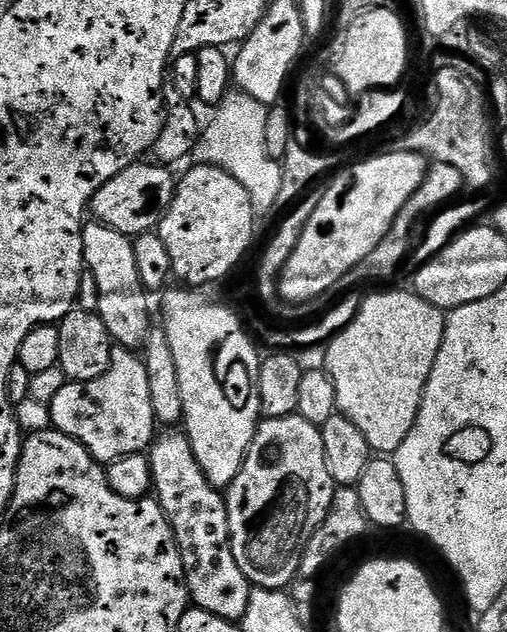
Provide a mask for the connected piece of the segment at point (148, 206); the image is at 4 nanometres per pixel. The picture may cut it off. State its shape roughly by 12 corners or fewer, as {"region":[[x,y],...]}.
{"region":[[137,164],[90,203],[99,225],[155,231],[176,195],[167,165]]}

